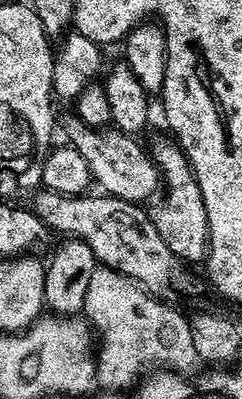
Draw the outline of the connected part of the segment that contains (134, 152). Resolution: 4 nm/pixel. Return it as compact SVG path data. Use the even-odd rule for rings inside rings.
M68 115L67 136L69 144L81 152L88 163L92 181L100 184L102 191L108 196L116 196L125 202L142 205L155 191L161 188L159 167L151 159L146 147L138 144L136 137L130 132L120 132L114 126L91 128L78 116Z

